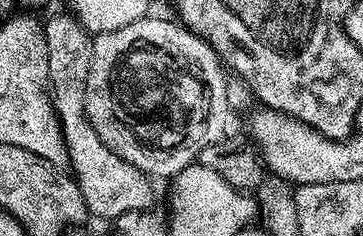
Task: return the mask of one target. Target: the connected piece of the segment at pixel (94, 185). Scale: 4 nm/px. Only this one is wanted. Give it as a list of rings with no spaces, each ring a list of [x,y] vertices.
[[[71,16],[68,17],[52,17],[48,22],[43,22],[42,32],[44,35],[44,42],[48,45],[46,47],[46,55],[48,56],[48,83],[50,86],[50,92],[52,94],[52,105],[56,108],[56,114],[60,120],[60,131],[64,136],[64,147],[66,150],[66,161],[70,166],[72,164],[71,172],[74,174],[74,180],[76,186],[82,191],[82,199],[86,203],[89,214],[93,218],[95,217],[109,217],[109,219],[115,219],[126,215],[126,211],[138,211],[139,209],[151,210],[152,205],[152,185],[153,182],[150,180],[149,174],[143,173],[140,169],[135,169],[130,163],[126,163],[126,159],[122,159],[116,153],[111,153],[106,147],[106,143],[102,143],[102,139],[98,135],[98,131],[94,131],[94,127],[88,121],[88,112],[86,112],[86,83],[88,82],[88,76],[92,70],[92,59],[94,56],[94,41],[93,38],[80,26],[79,21],[73,19]]]

